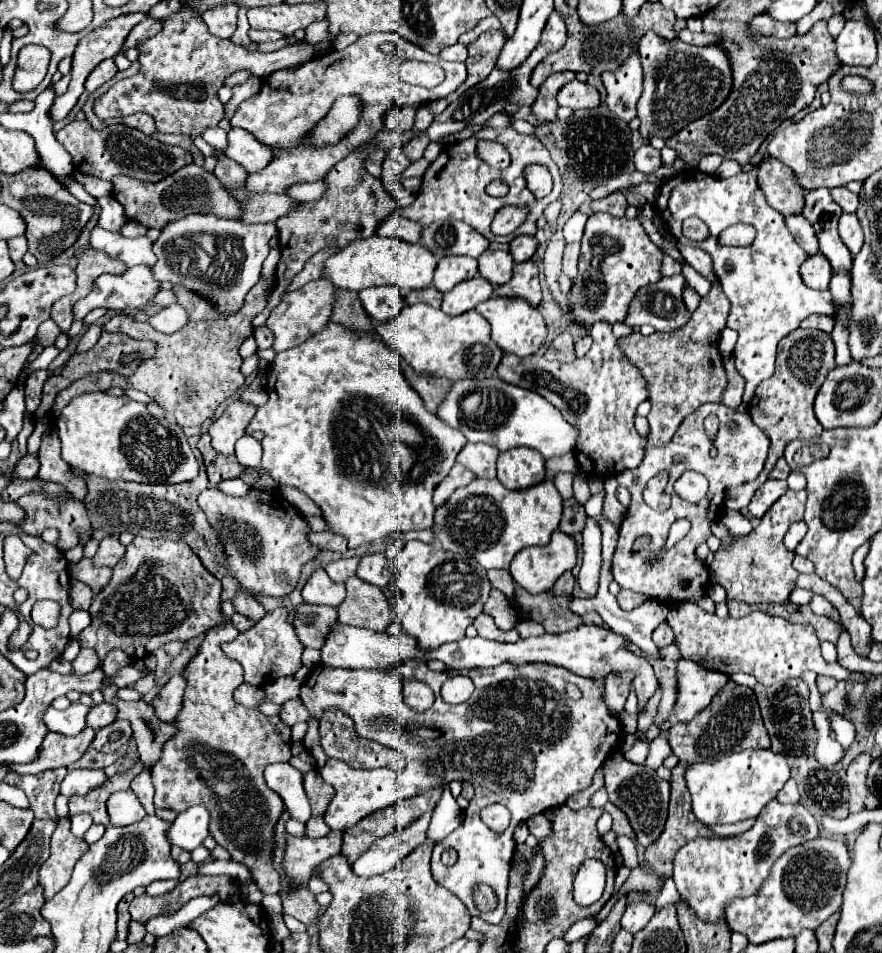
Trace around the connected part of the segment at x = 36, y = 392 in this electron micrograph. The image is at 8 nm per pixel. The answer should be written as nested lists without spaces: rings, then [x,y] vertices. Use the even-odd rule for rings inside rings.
[[[36,370],[26,378],[26,416],[34,414],[34,410],[40,406],[42,384],[46,378],[48,378],[46,370]]]

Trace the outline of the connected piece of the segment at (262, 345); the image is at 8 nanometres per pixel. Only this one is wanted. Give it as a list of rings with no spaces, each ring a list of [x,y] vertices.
[[[266,326],[258,328],[258,330],[254,332],[254,336],[256,336],[258,352],[260,352],[260,350],[266,350],[266,348],[270,348],[270,346],[272,346],[272,332],[270,332]]]

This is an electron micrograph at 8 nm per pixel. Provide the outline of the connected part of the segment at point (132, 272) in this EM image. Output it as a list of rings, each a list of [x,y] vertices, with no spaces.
[[[134,266],[134,268],[128,268],[122,276],[110,276],[110,274],[102,274],[92,292],[78,300],[76,306],[74,306],[74,322],[76,320],[82,320],[90,310],[102,306],[102,308],[108,308],[108,310],[124,310],[124,308],[140,308],[144,310],[148,316],[154,316],[158,314],[162,308],[154,304],[154,296],[160,292],[160,282],[156,282],[156,278],[152,278],[152,270],[148,266]]]

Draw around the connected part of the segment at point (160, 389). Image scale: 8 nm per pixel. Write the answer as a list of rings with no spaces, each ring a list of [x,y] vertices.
[[[260,280],[256,284],[248,298],[244,298],[244,306],[240,308],[240,314],[228,314],[228,318],[220,318],[212,306],[208,306],[206,298],[200,298],[200,294],[192,294],[192,290],[184,290],[180,286],[174,286],[174,292],[178,294],[178,302],[188,310],[190,322],[174,332],[174,334],[162,334],[154,330],[150,324],[134,322],[130,316],[120,316],[116,322],[106,322],[106,332],[124,332],[136,340],[152,340],[156,342],[156,358],[144,360],[140,368],[130,376],[118,376],[118,374],[88,374],[80,380],[76,380],[72,386],[62,390],[56,396],[56,402],[50,410],[50,422],[54,424],[60,410],[76,396],[84,392],[98,392],[108,388],[134,388],[146,392],[150,398],[154,398],[164,410],[174,412],[180,426],[202,426],[206,420],[210,420],[216,412],[216,408],[230,398],[242,384],[244,376],[240,374],[242,358],[238,354],[240,344],[246,340],[246,336],[252,332],[252,318],[264,310],[266,306],[266,280]]]

